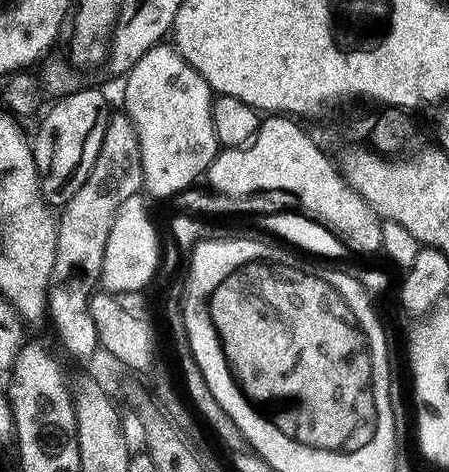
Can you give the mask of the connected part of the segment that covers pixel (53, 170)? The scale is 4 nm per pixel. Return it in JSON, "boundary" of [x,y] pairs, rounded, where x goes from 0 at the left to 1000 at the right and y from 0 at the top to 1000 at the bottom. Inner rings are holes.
{"boundary":[[[209,186],[149,195],[102,237],[85,282],[71,288],[78,350],[96,415],[114,436],[143,436],[196,377],[232,297],[234,271],[249,244],[236,231],[236,203]]]}

